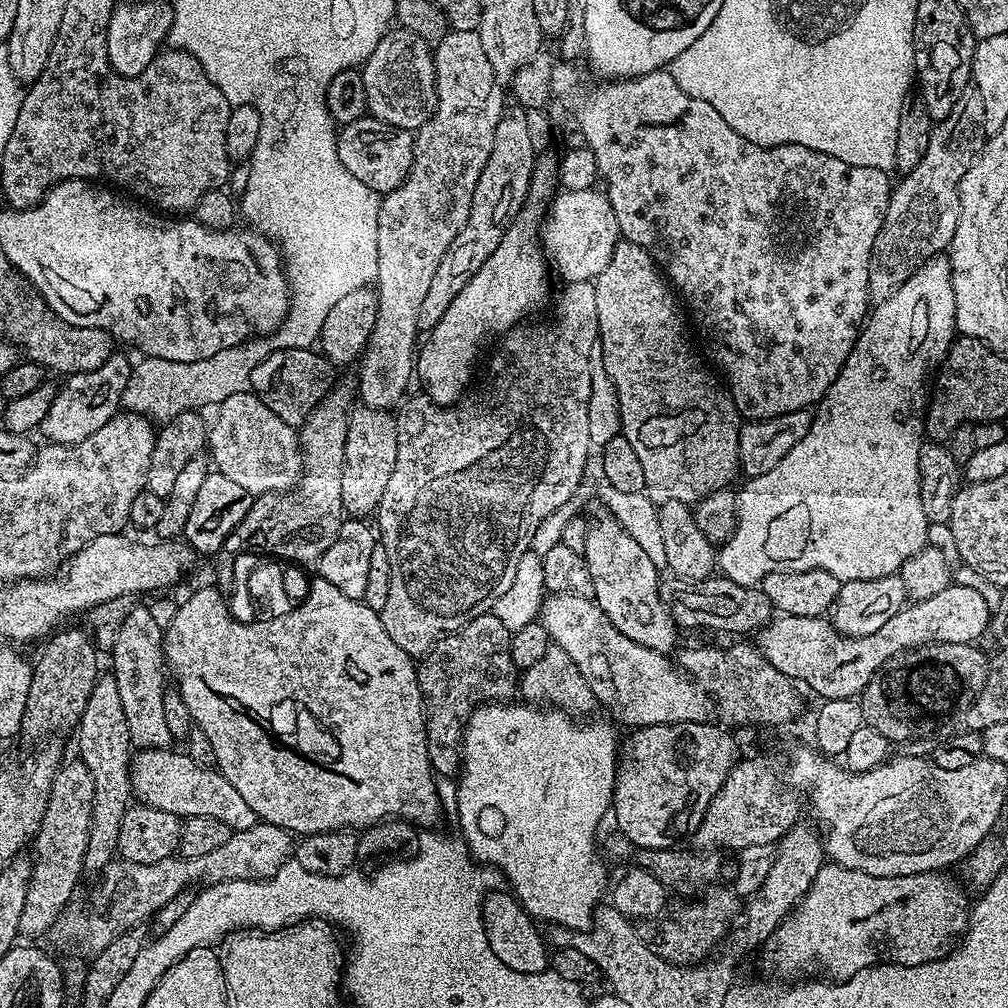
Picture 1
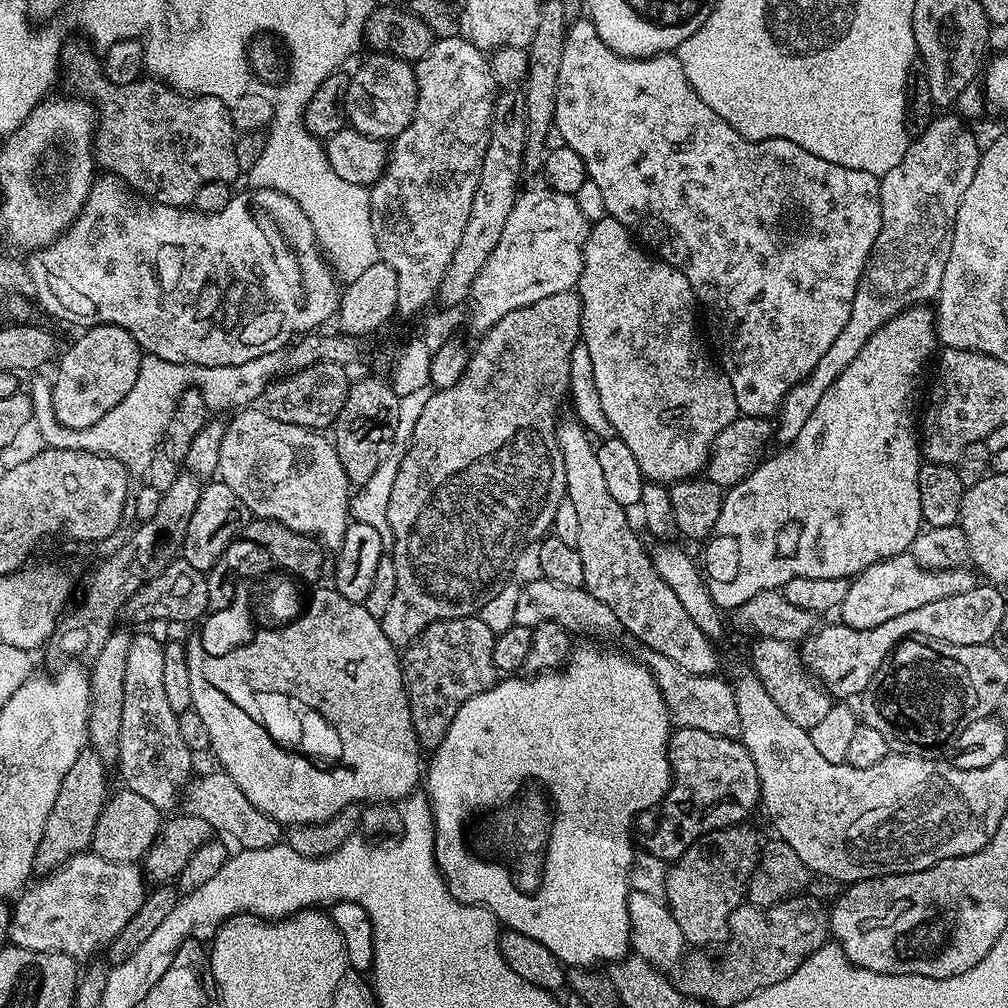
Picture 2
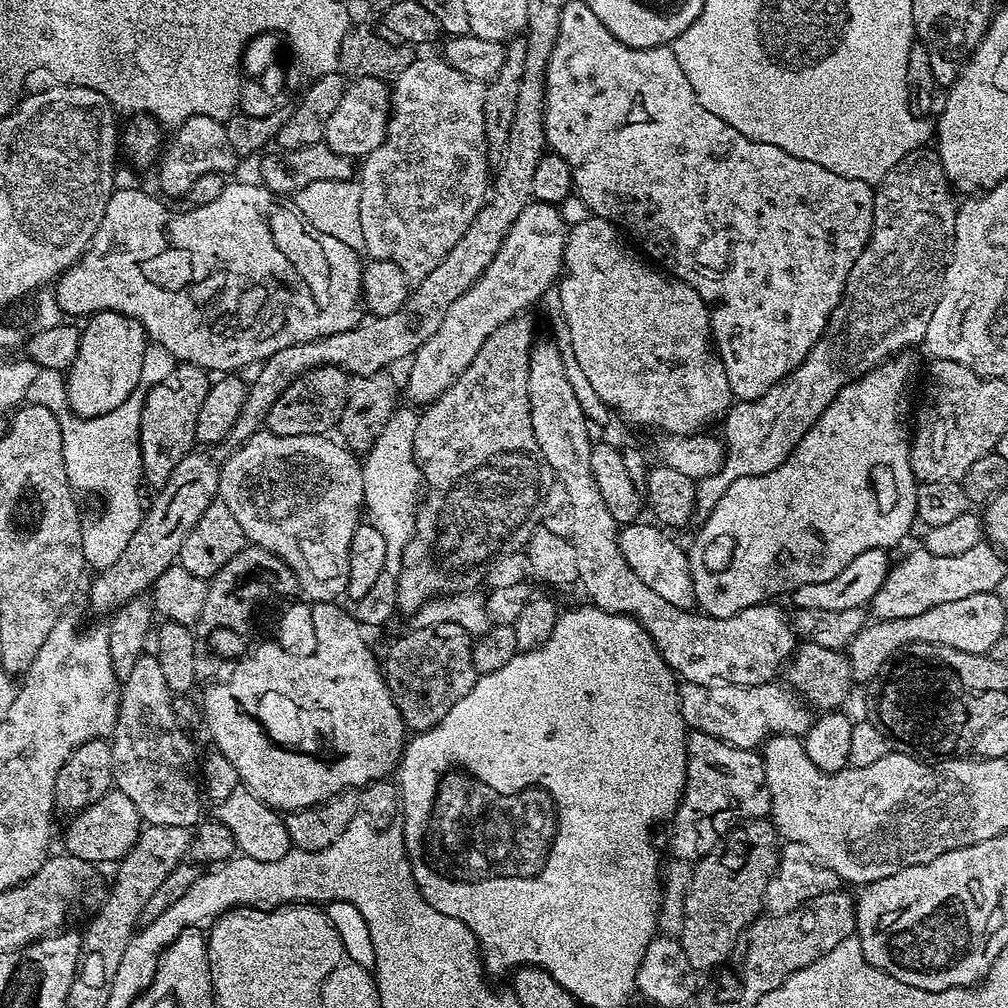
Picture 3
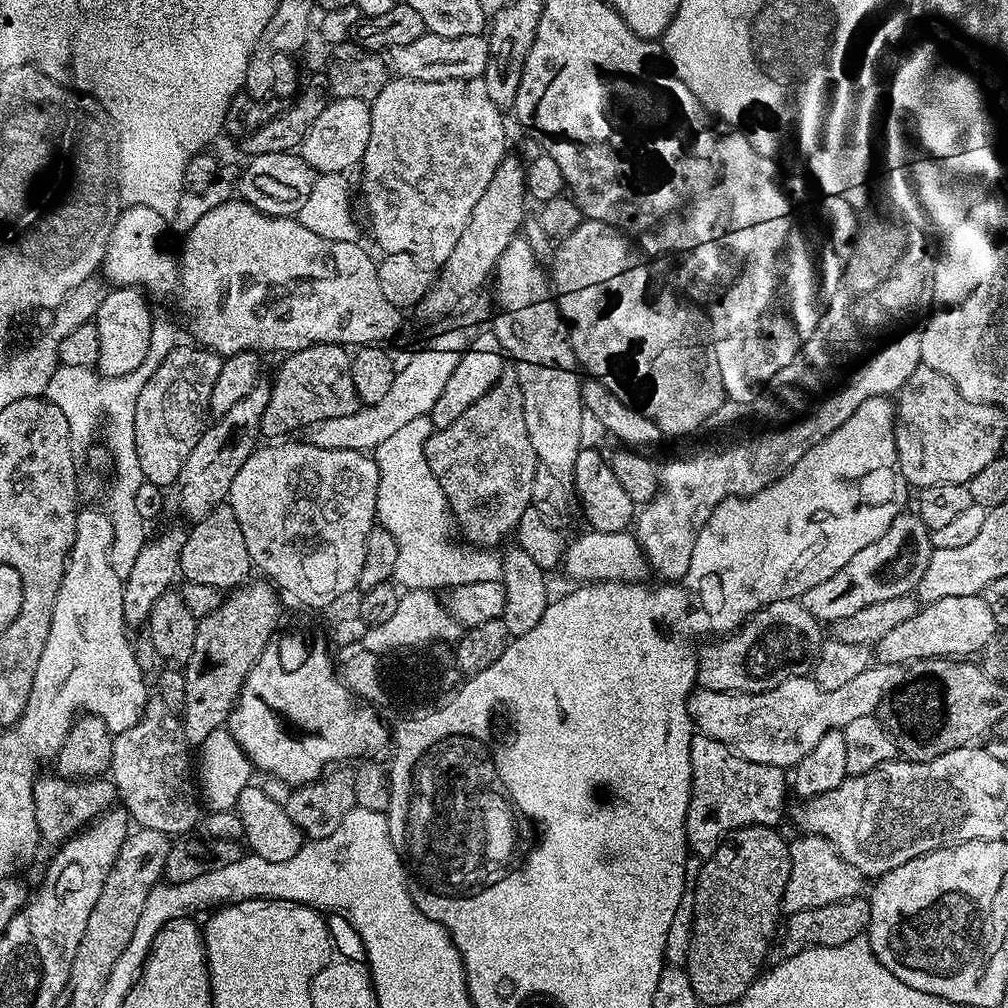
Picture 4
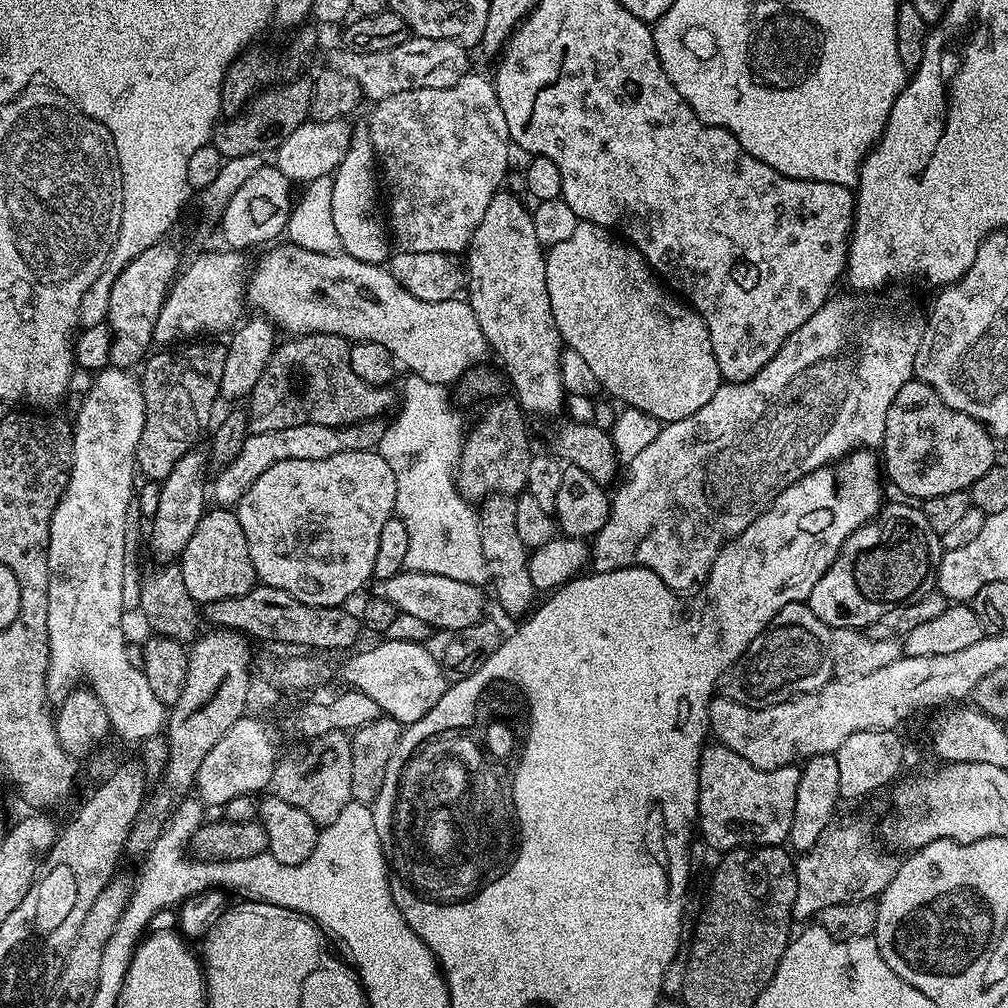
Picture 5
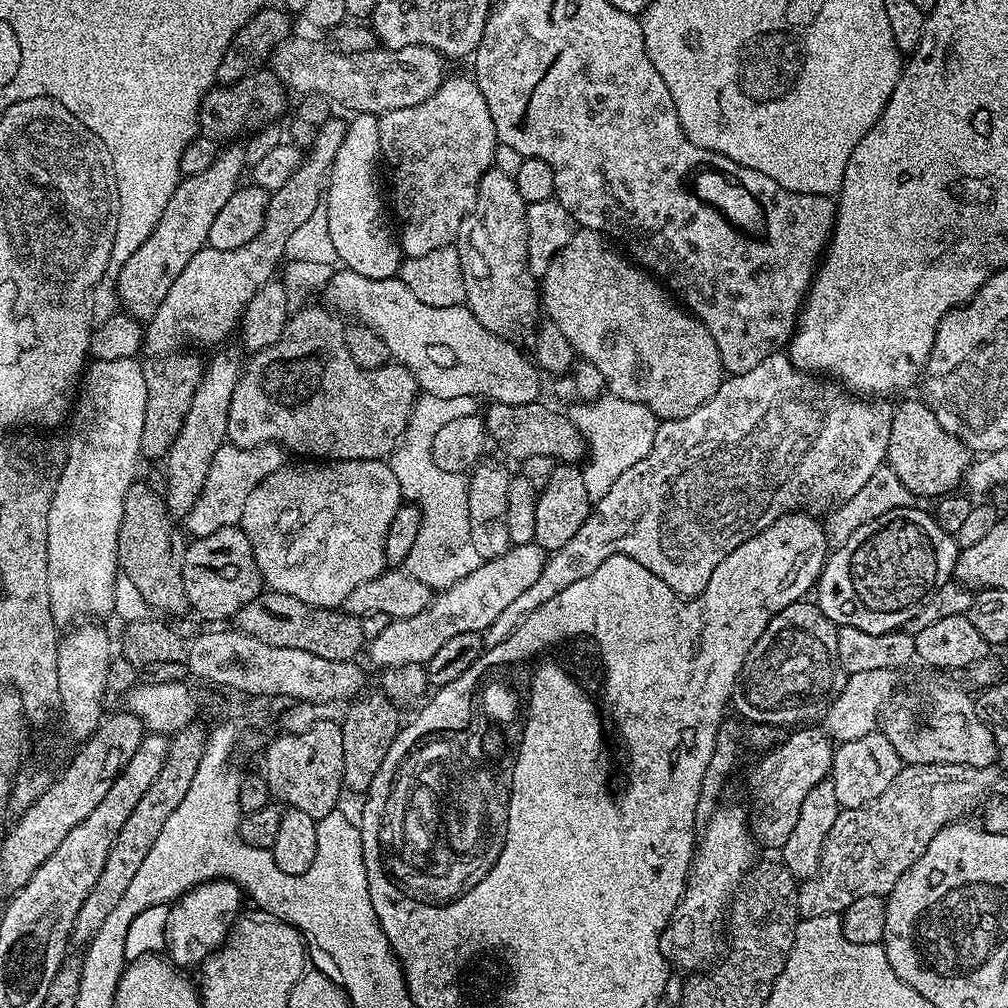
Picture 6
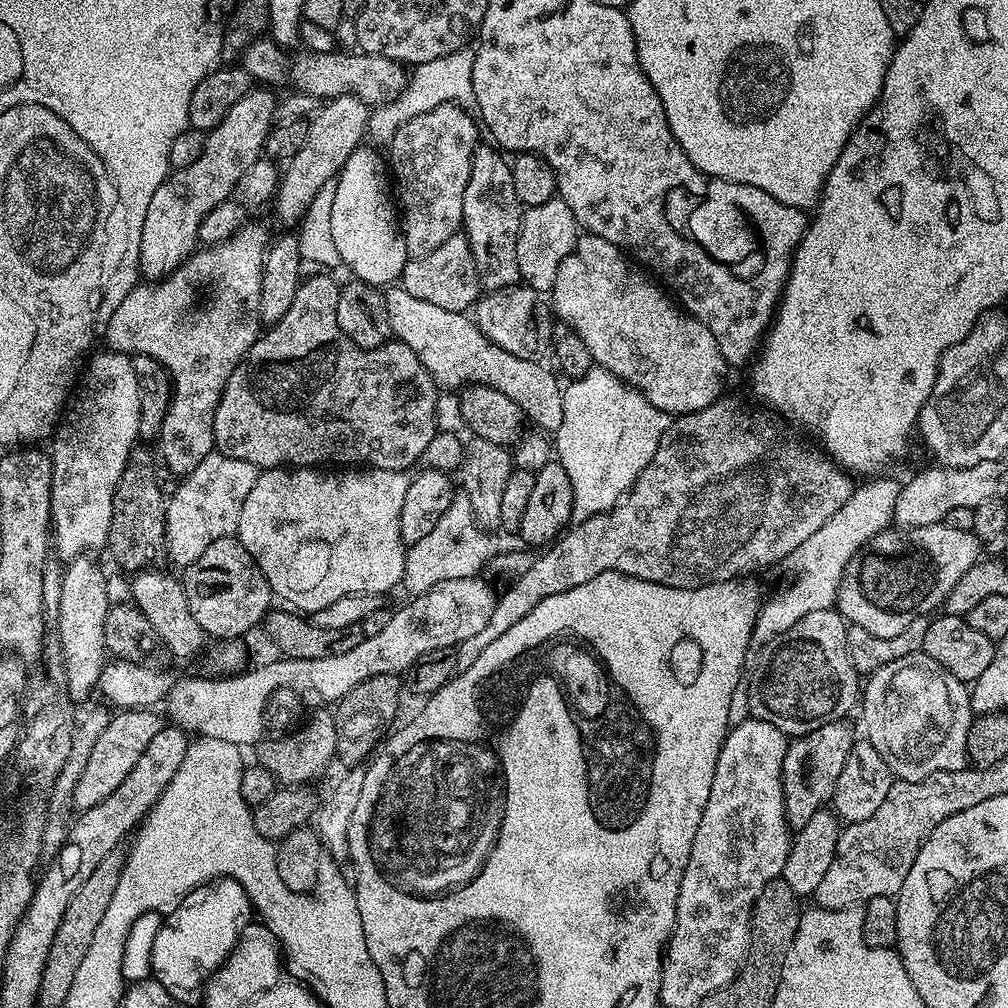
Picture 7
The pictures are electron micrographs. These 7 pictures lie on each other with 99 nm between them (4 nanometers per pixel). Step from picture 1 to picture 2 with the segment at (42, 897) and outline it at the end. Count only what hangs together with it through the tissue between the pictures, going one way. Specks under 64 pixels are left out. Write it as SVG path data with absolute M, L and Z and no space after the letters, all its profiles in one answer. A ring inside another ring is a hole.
M85 750L78 754L66 778L62 778L58 786L58 798L54 798L54 806L50 809L50 818L46 818L46 830L42 830L42 842L38 842L34 856L34 869L37 873L53 872L72 856L91 849L94 826L98 826L98 818L110 795L108 772L109 769L96 752Z

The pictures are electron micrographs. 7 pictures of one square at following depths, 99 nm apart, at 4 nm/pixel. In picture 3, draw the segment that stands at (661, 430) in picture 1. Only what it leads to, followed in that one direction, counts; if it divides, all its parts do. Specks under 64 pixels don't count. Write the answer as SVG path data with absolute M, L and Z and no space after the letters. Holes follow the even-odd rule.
M590 215L584 222L578 222L577 225L569 227L568 240L564 243L563 272L558 280L558 289L560 288L560 309L558 312L570 328L568 340L574 358L577 359L582 371L586 373L587 380L594 386L595 393L598 394L604 404L608 405L609 409L616 411L617 408L632 424L641 424L644 428L661 428L662 431L668 432L664 434L669 437L691 436L707 429L704 427L711 420L717 419L716 421L719 421L734 403L730 382L726 378L724 363L720 360L714 347L710 309L706 301L698 294L698 290L694 290L684 280L678 280L671 274L665 274L659 267L649 263L635 247L632 249L631 246L633 247L622 235L621 229L617 228L612 221L603 220L601 216Z

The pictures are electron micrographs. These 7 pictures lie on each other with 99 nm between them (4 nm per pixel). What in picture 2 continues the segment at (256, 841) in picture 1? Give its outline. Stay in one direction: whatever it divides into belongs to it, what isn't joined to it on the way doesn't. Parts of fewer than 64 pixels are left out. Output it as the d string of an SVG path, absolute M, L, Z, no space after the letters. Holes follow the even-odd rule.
M89 850L72 856L60 868L41 875L36 885L25 887L19 893L17 904L11 905L12 924L8 928L8 939L17 948L35 952L61 952L78 962L84 962L99 948L107 949L113 938L138 914L146 895L146 876L136 864L110 862Z

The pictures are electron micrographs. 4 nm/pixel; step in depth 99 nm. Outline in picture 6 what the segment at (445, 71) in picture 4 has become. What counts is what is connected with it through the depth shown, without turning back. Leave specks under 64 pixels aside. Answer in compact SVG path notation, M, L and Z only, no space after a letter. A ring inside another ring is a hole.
M299 34L283 40L270 57L271 71L293 93L324 96L333 105L352 108L353 113L383 114L390 110L402 110L406 106L418 106L418 102L426 102L426 98L433 96L446 79L445 57L433 48L380 46L374 52L346 54L324 44L307 40Z

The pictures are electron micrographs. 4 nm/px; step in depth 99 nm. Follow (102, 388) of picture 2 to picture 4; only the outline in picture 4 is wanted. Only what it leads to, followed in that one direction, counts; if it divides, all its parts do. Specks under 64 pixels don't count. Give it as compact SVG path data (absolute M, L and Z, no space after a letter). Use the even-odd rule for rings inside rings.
M113 287L105 291L94 323L98 330L98 358L95 367L99 375L113 378L131 377L149 349L153 309L148 309L149 297L139 287Z

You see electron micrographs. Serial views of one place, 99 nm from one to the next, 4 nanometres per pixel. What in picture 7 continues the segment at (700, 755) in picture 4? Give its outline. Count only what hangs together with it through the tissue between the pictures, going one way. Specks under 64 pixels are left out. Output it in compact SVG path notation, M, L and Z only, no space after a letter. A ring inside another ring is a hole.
M847 719L835 720L805 736L795 737L789 743L784 759L784 805L788 815L788 826L798 830L814 818L831 801L838 774L850 758L854 743L852 728Z

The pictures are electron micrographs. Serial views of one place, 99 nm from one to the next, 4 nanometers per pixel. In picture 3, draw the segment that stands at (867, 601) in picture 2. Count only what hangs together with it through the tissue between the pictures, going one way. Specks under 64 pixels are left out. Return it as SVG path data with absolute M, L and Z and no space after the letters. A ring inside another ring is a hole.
M981 542L966 550L966 554L958 554L954 558L938 558L938 554L930 554L923 546L916 546L909 556L893 563L888 569L882 586L874 594L870 603L870 612L876 620L893 620L894 618L914 618L914 614L922 614L930 610L930 606L942 606L942 602L955 602L958 598L966 598L969 594L995 592L998 582L1006 575L1005 557L987 542Z

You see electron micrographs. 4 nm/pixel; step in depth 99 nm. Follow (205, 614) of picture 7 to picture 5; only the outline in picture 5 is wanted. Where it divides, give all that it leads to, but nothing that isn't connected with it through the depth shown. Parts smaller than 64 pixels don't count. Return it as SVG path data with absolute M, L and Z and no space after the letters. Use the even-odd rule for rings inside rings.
M224 506L205 511L190 542L186 542L178 563L182 570L182 582L186 582L186 590L190 590L190 598L194 598L200 606L222 598L238 598L258 583L246 534L242 534L242 522L238 522L235 511Z

